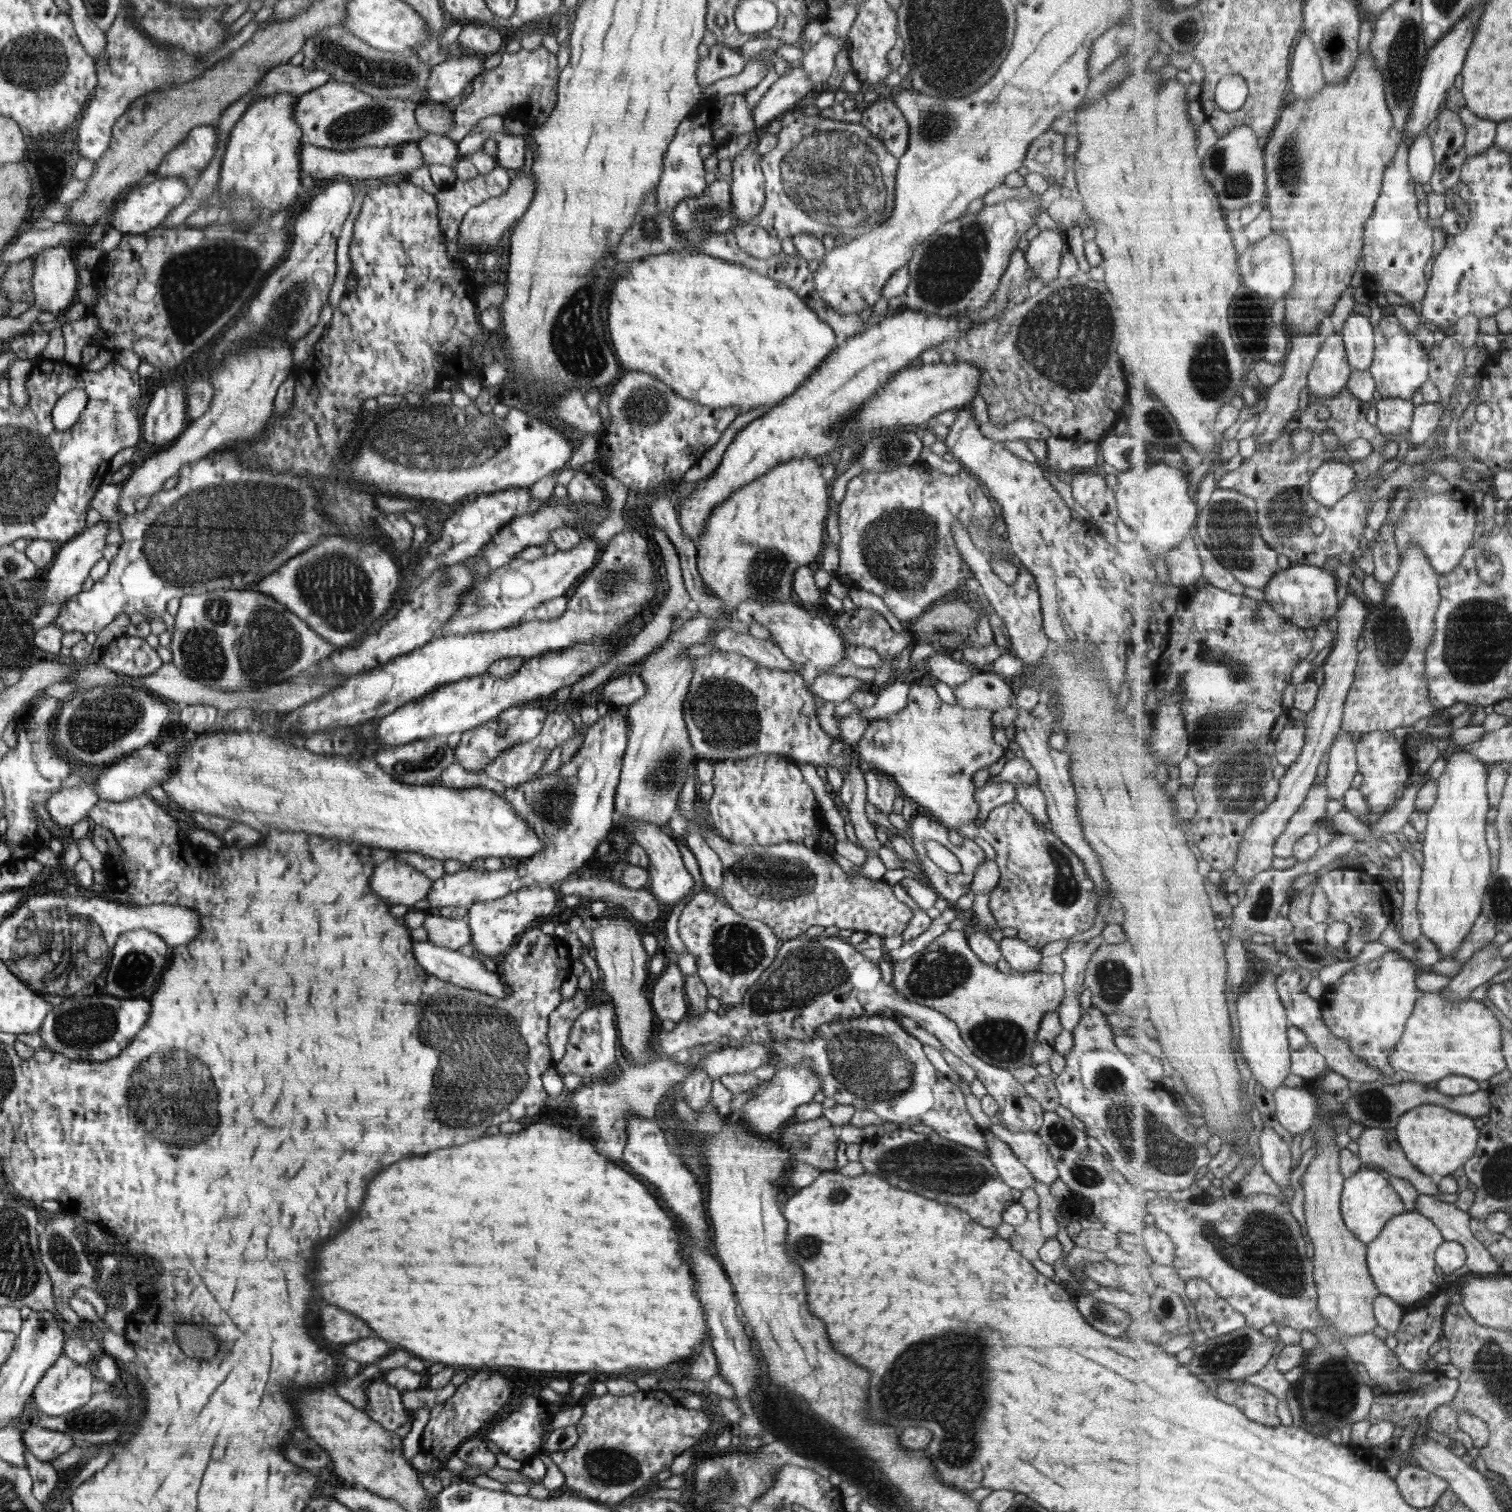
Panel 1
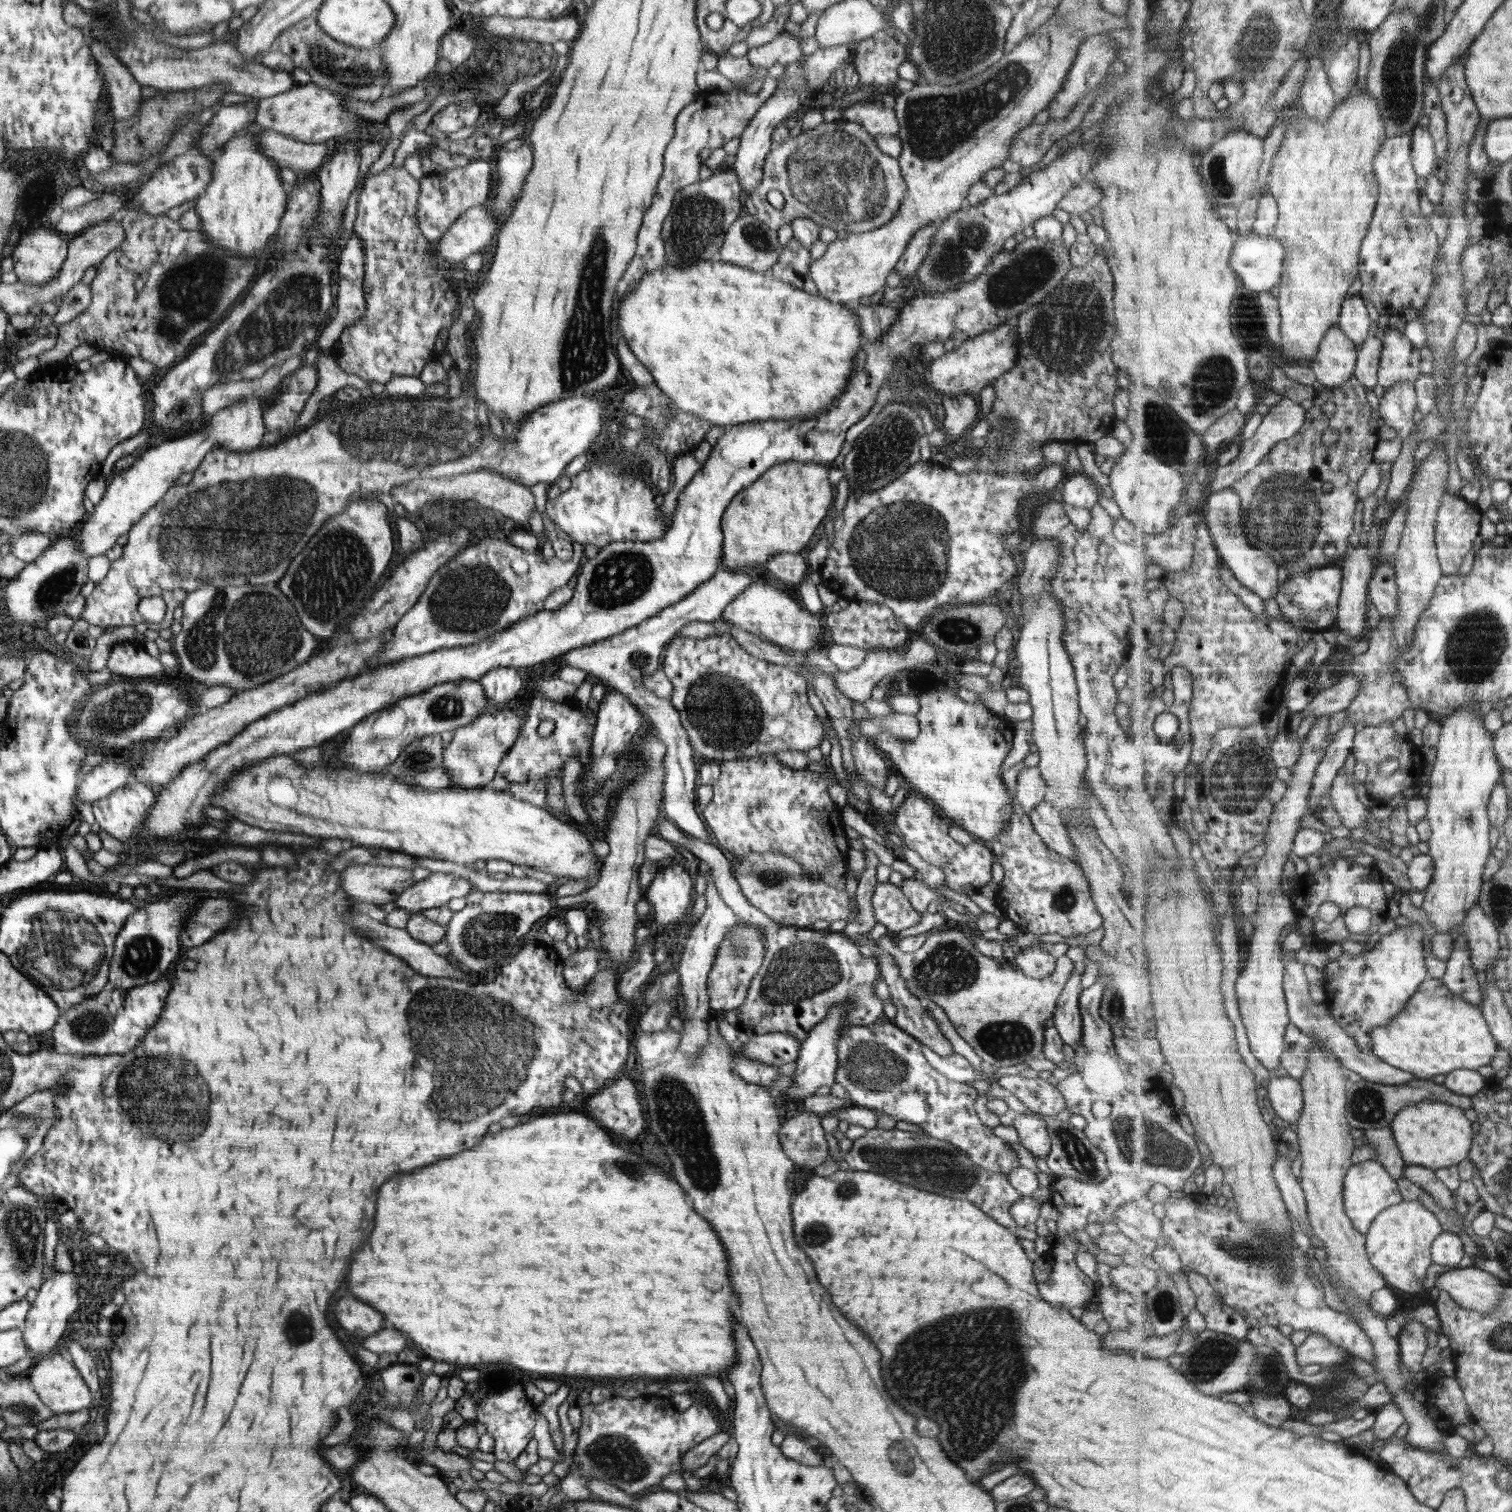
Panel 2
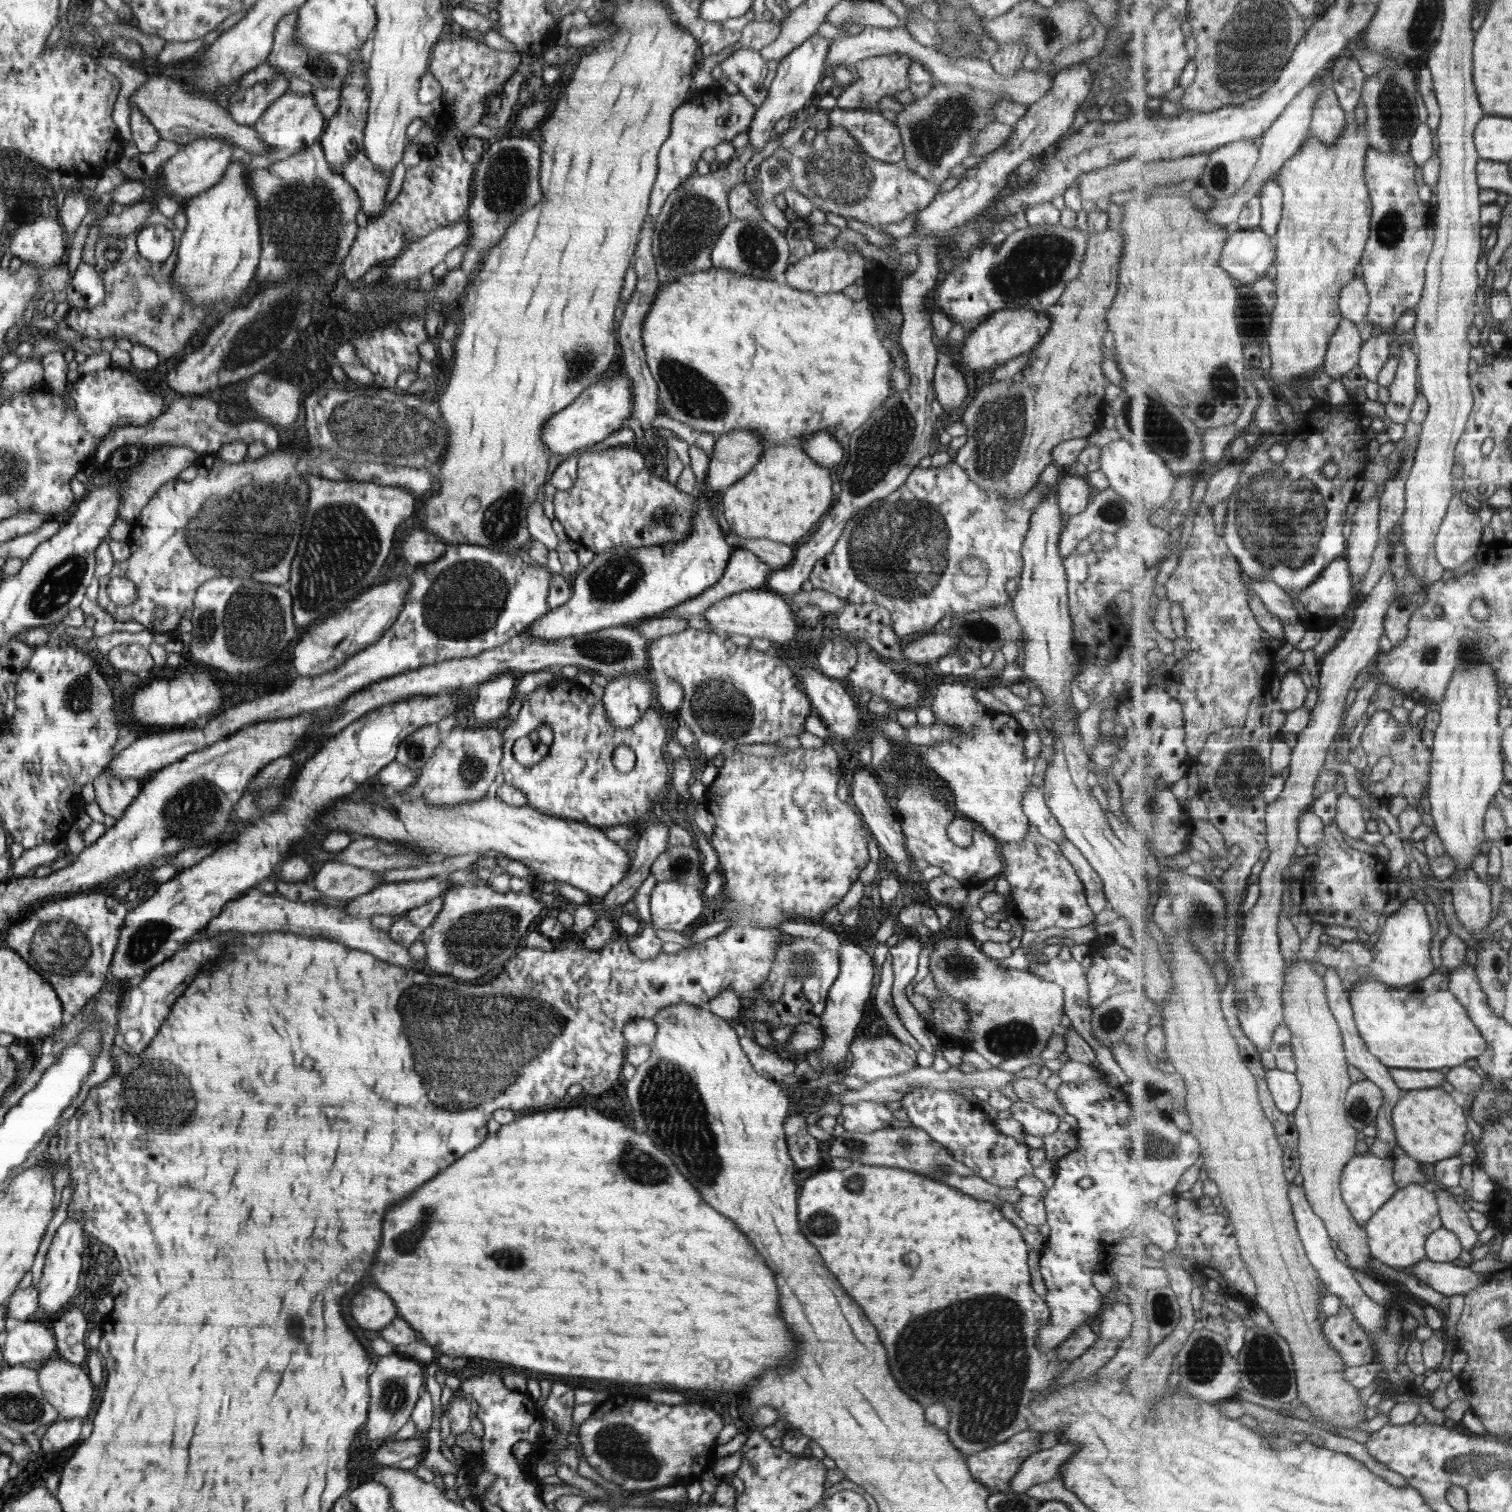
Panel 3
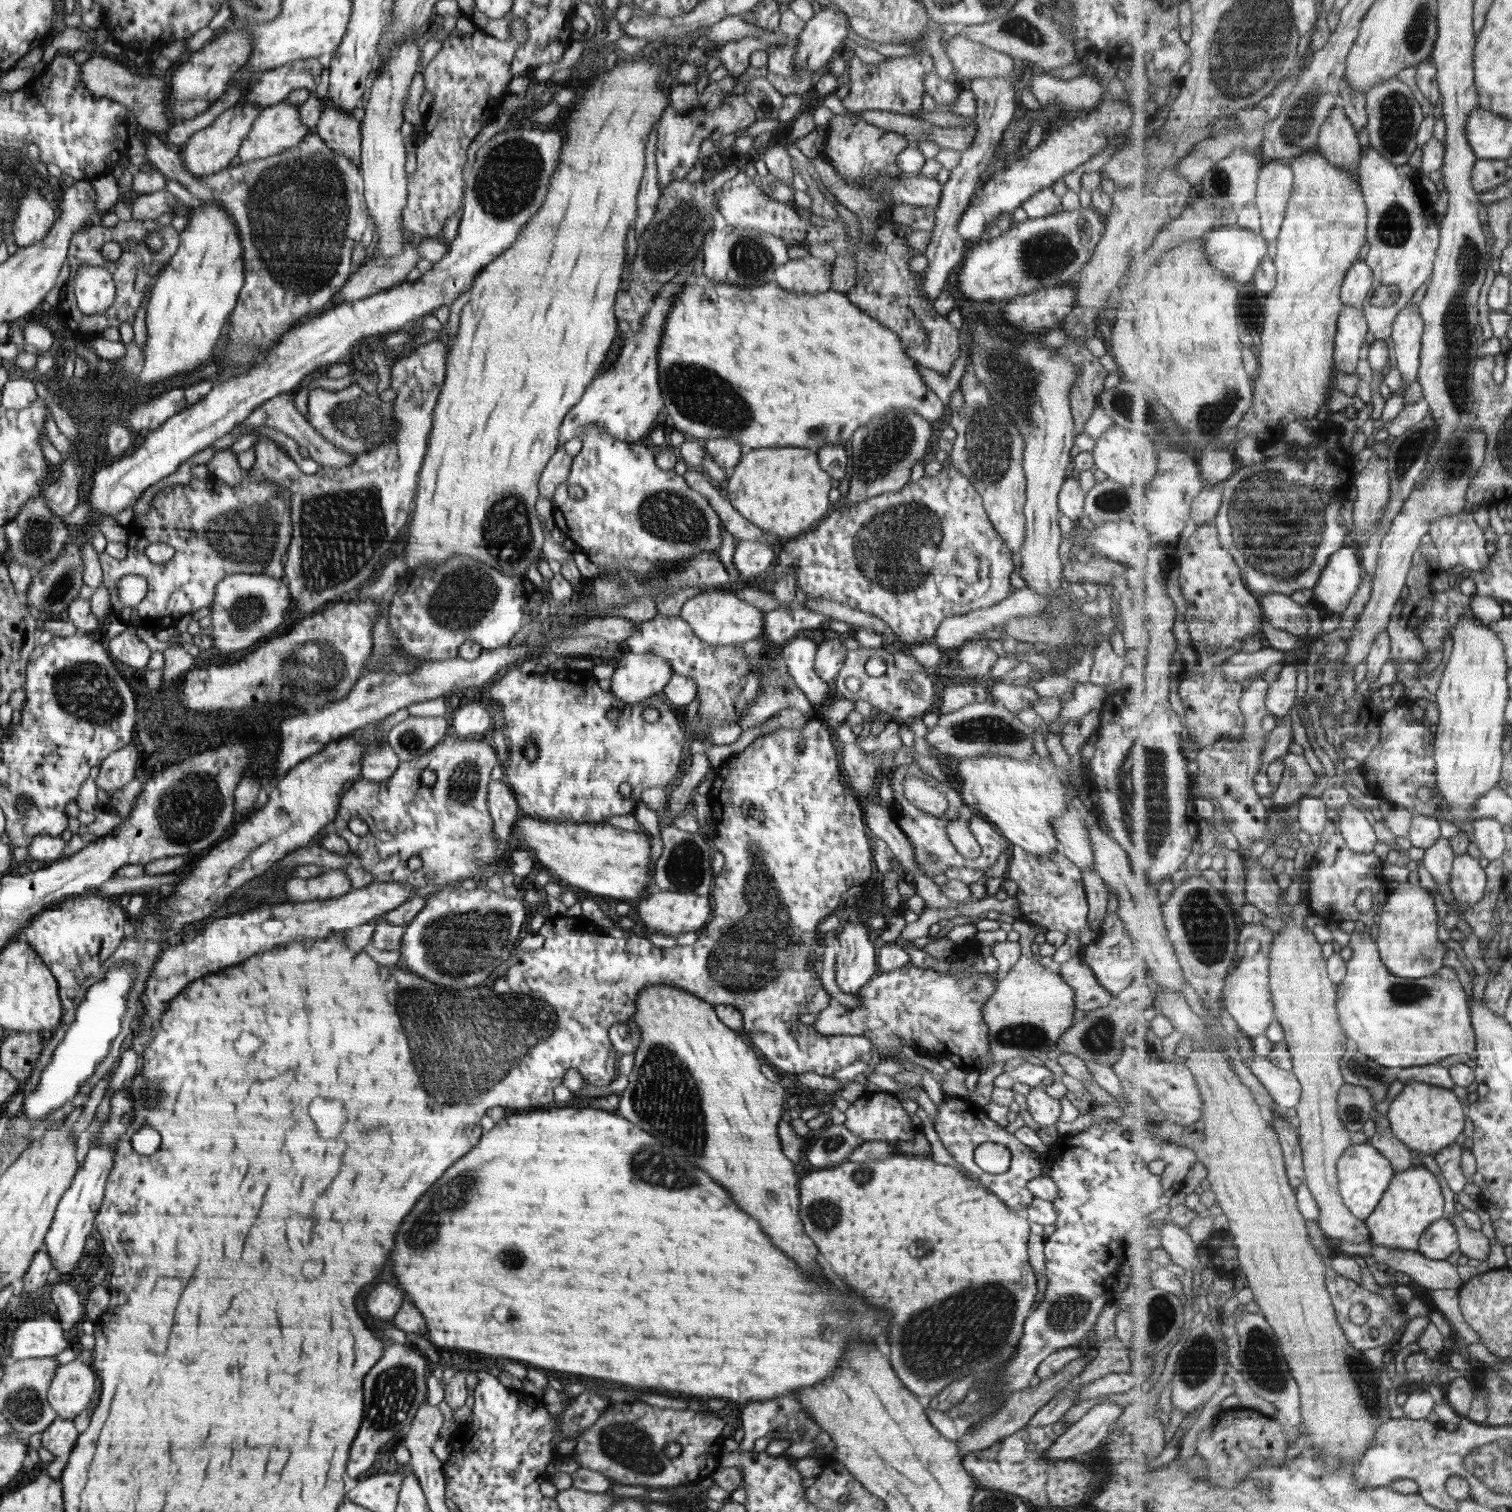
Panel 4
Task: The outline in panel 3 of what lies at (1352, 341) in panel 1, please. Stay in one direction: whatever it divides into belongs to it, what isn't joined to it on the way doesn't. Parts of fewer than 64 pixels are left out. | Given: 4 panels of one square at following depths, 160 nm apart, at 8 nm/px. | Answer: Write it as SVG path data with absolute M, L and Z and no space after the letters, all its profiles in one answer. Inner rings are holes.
M1365 276L1354 279L1343 288L1341 307L1346 318L1354 319L1363 325L1373 305L1373 296Z

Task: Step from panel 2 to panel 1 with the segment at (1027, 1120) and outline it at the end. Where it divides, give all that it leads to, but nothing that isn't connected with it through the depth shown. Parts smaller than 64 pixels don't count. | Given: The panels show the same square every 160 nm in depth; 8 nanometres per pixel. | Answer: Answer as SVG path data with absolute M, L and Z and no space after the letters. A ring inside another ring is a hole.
M1002 1124L990 1125L990 1131L1014 1151L1028 1168L1035 1182L1052 1185L1059 1178L1054 1159L1036 1131L1012 1132Z

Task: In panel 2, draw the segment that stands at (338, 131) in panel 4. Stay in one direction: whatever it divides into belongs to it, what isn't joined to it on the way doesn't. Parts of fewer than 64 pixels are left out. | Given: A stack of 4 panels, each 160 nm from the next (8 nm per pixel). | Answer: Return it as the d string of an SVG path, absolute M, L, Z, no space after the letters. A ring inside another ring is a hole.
M388 165L382 172L378 174L370 175L367 174L364 179L363 187L358 198L358 217L354 222L354 233L356 233L364 243L364 256L365 256L365 273L363 276L363 291L364 298L366 299L366 312L364 316L348 325L340 335L340 342L342 343L342 353L340 355L334 354L331 349L330 354L338 361L340 368L347 372L348 374L356 374L363 381L368 382L379 382L380 384L386 385L392 376L417 376L421 375L424 365L429 360L439 360L440 356L434 355L434 343L436 342L436 337L438 332L442 328L449 328L456 321L459 312L459 302L456 302L456 294L454 294L452 285L449 280L444 278L444 273L446 272L445 265L438 260L438 258L433 254L435 249L435 242L428 240L418 225L418 217L416 217L417 200L419 199L420 185L419 181L414 179L405 167L395 167L394 165Z

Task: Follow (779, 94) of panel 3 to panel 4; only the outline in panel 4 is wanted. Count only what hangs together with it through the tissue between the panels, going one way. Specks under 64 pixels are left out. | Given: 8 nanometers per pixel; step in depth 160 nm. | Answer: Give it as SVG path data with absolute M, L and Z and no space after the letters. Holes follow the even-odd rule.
M819 7L797 36L800 44L795 48L790 79L796 79L798 68L816 80L828 67L834 51L844 43L849 25L849 16L842 10Z

